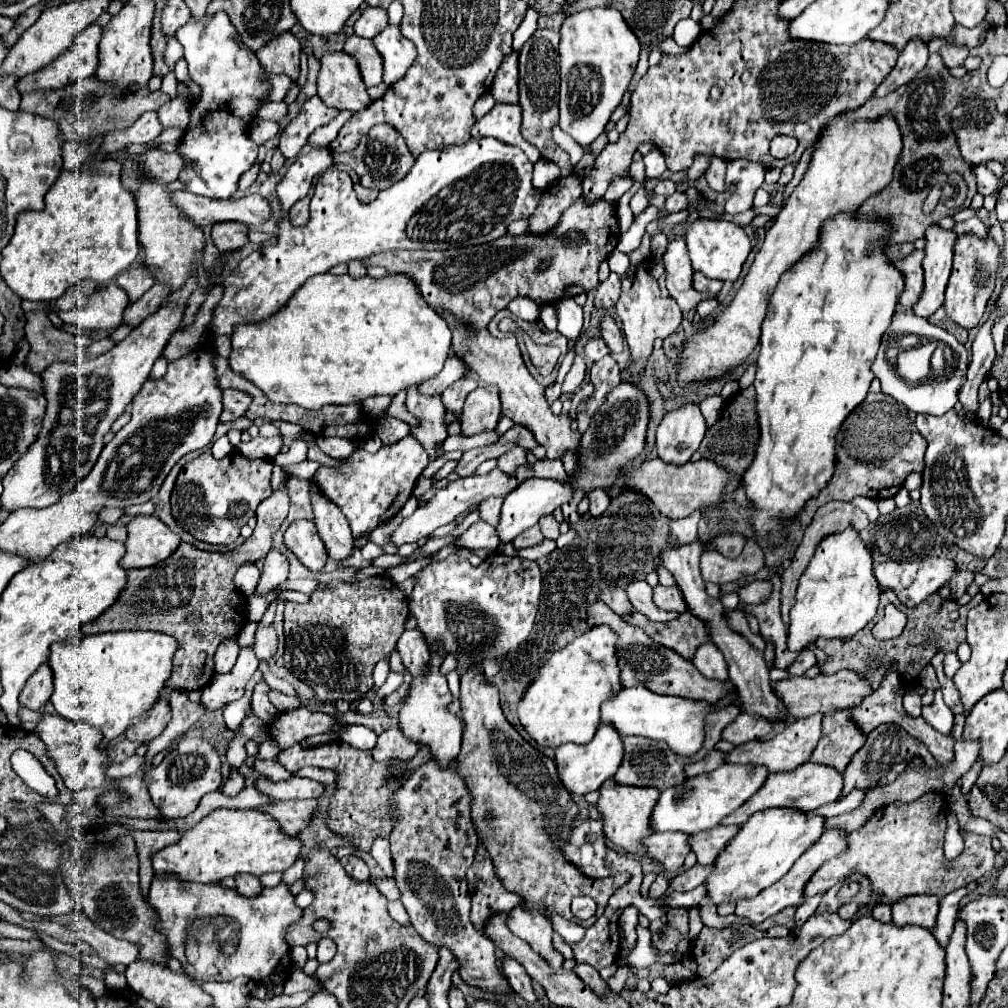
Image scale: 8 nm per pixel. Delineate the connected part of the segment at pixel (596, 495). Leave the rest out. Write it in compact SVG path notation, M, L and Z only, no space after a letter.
M594 489L592 493L588 493L588 499L590 499L590 515L592 517L600 517L612 501L612 499L608 499L608 493L602 489Z

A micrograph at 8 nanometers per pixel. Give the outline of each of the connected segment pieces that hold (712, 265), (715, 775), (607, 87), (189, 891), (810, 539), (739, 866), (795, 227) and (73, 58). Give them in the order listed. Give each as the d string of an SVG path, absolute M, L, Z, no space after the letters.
M696 219L690 223L686 231L686 247L690 251L692 267L700 273L704 273L710 279L722 279L722 281L736 281L740 277L742 265L746 257L752 251L752 243L746 235L746 231L732 223L732 221L712 221L712 219Z
M722 765L714 769L712 773L688 777L684 783L670 787L660 793L660 799L652 811L652 829L654 831L684 831L684 833L696 833L706 831L722 823L724 817L728 817L732 811L742 807L744 801L748 801L764 783L768 777L768 771L764 767L740 767L740 765Z
M596 7L572 13L560 27L560 127L578 145L588 147L604 133L612 111L620 105L634 75L640 41L624 17L612 7Z
M154 875L148 903L158 911L160 931L168 937L170 955L176 957L186 973L202 981L230 981L236 977L248 977L250 981L276 987L286 981L292 971L292 947L286 943L286 933L292 925L300 921L302 909L294 903L294 895L286 883L278 887L264 887L262 893L254 897L244 897L236 889L226 889L220 885L204 885L204 883L182 883L176 875L158 877Z
M828 501L824 507L820 507L820 509L816 511L812 523L806 527L806 531L804 531L804 539L802 539L800 547L796 549L796 555L794 555L790 567L782 571L782 591L780 591L780 595L782 595L782 607L780 607L780 609L782 609L782 621L784 621L787 628L790 624L790 615L788 615L788 611L792 609L792 603L794 603L796 585L798 585L798 579L800 579L800 575L804 573L808 561L810 561L812 555L814 555L814 547L818 545L818 541L820 541L822 537L826 537L826 535L830 535L830 533L838 533L838 531L842 531L844 527L848 527L850 523L854 523L854 527L856 527L858 531L862 531L870 521L868 521L866 513L860 511L858 507L854 507L850 501Z
M788 807L764 809L752 815L748 823L742 825L740 833L718 855L712 875L706 879L710 899L716 905L724 901L740 901L744 897L758 895L762 889L782 879L792 869L792 863L796 863L796 859L820 839L826 821L828 819L822 815L808 817L808 813Z
M844 113L824 127L804 173L804 179L792 191L780 213L774 217L762 249L744 277L740 291L732 303L718 315L712 327L700 329L684 347L682 369L678 371L680 385L688 381L718 379L728 369L734 369L752 353L760 339L760 325L766 317L770 297L780 281L780 275L792 267L818 239L818 231L828 217L840 211L854 211L872 193L884 189L892 181L896 159L900 157L900 127L890 113L876 119L850 121Z
M94 23L74 37L74 43L48 67L24 77L20 81L20 93L32 89L62 89L74 81L82 81L96 73L98 45L102 39L102 25Z

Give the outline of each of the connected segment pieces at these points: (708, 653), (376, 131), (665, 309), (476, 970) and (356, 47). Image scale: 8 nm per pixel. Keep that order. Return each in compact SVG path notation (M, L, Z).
M704 643L698 647L694 665L708 679L728 681L728 665L724 663L724 657L720 655L720 649L714 647L714 643Z
M388 123L372 127L370 133L360 141L360 145L356 149L352 149L348 153L330 151L330 155L332 155L334 165L352 167L364 187L378 189L378 191L388 189L388 187L392 187L392 183L404 179L404 175L408 175L408 171L412 169L412 163L414 163L414 157L406 147L404 137L394 127L388 127Z
M646 233L642 237L640 247L634 249L632 253L628 253L630 269L622 277L622 293L616 303L616 313L622 321L622 331L626 335L626 343L632 353L632 363L630 363L630 377L632 379L638 379L642 375L646 359L652 353L654 339L656 337L666 339L682 323L682 311L680 311L678 303L672 297L662 297L656 279L650 275L650 261L652 261L650 259L652 257L650 245L652 245L652 237Z
M458 761L452 763L452 767L436 767L436 763L424 763L420 765L390 797L392 807L392 835L390 835L390 849L392 849L392 867L396 871L394 881L400 889L400 901L404 903L406 913L410 915L412 927L432 945L436 947L450 947L452 953L460 959L460 975L470 985L484 987L488 991L506 993L510 991L506 979L500 977L496 969L496 955L494 955L494 943L480 935L468 915L470 915L470 899L468 899L468 881L466 871L472 865L472 859L476 855L476 843L478 835L472 827L470 809L472 809L472 795L468 791L468 783L464 783L462 775L458 775Z
M352 35L344 43L344 51L350 53L358 61L360 73L362 73L362 79L364 79L366 87L382 83L384 61L380 59L380 53L376 51L376 47L374 47L374 43L370 39Z

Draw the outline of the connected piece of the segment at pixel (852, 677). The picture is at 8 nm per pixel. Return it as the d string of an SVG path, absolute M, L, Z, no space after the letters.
M838 671L834 675L818 675L814 679L790 677L790 679L774 683L774 689L782 695L782 703L794 719L808 717L818 711L826 715L828 711L838 711L838 709L846 709L850 705L860 705L864 697L874 693L870 681L862 675L856 675L856 671Z

